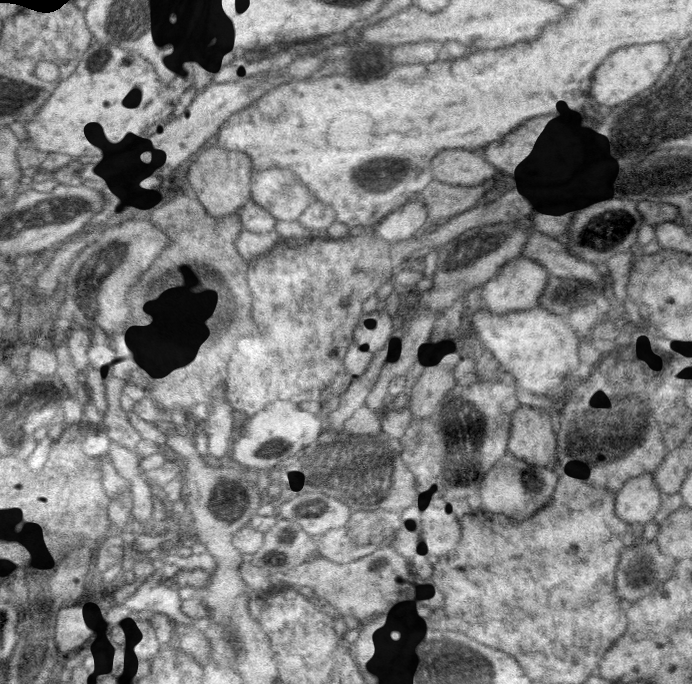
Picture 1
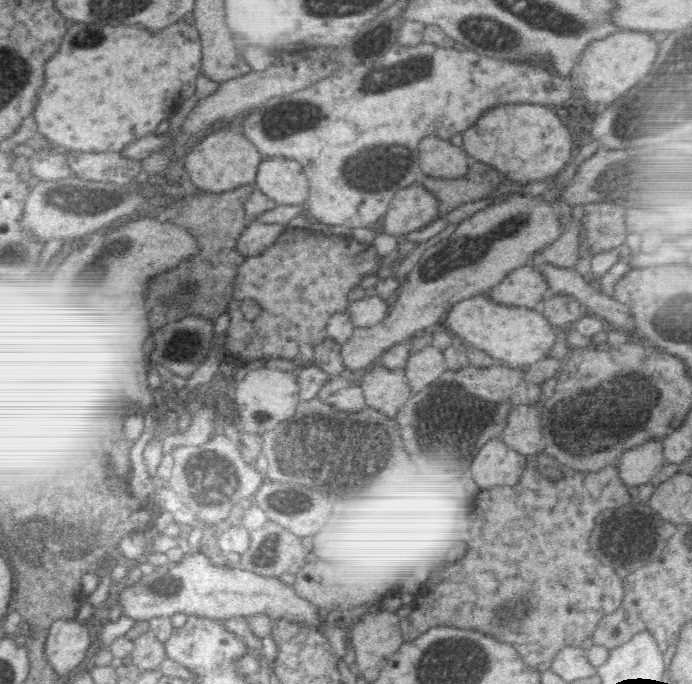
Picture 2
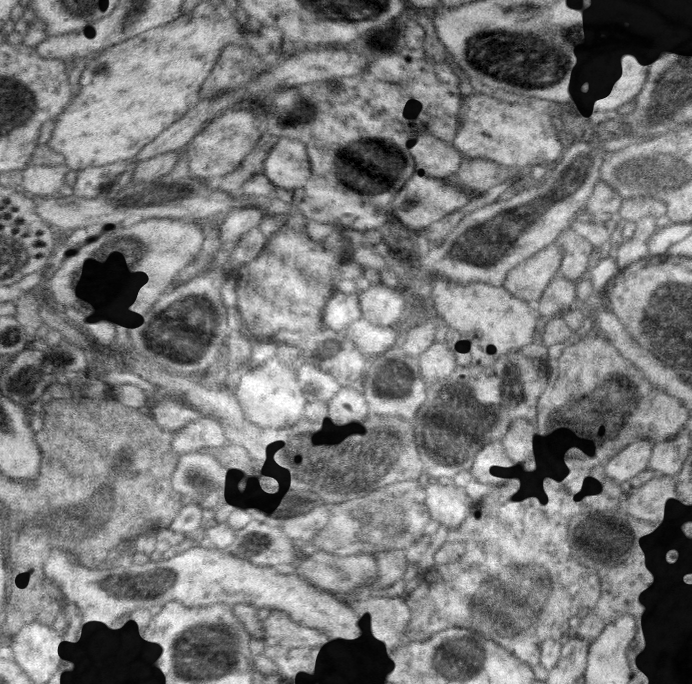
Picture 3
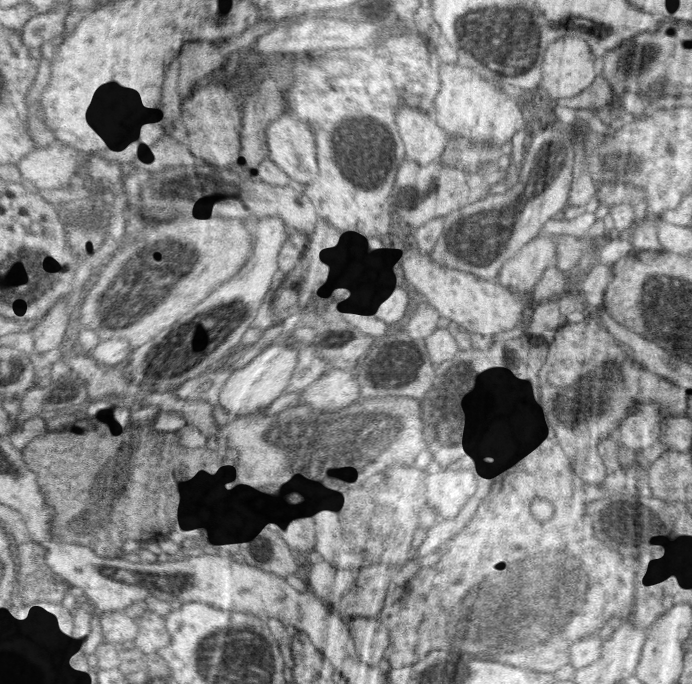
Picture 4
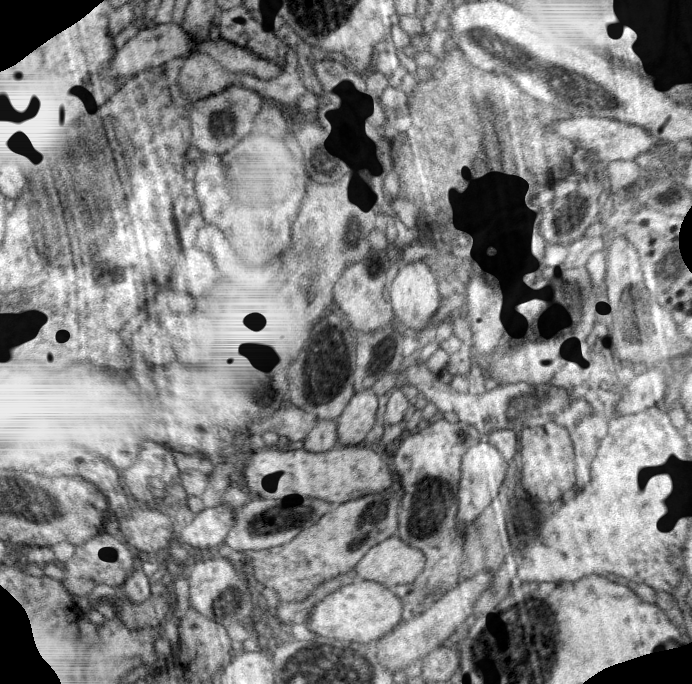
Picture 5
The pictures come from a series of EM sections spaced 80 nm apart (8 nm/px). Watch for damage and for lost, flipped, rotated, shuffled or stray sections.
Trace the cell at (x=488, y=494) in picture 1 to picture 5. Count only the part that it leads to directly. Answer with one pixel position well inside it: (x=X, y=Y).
(x=192, y=337)

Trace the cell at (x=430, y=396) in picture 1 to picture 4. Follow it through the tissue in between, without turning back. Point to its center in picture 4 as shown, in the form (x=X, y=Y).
(x=442, y=345)

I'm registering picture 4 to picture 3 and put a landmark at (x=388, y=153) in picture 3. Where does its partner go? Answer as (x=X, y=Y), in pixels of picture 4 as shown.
(x=385, y=140)

